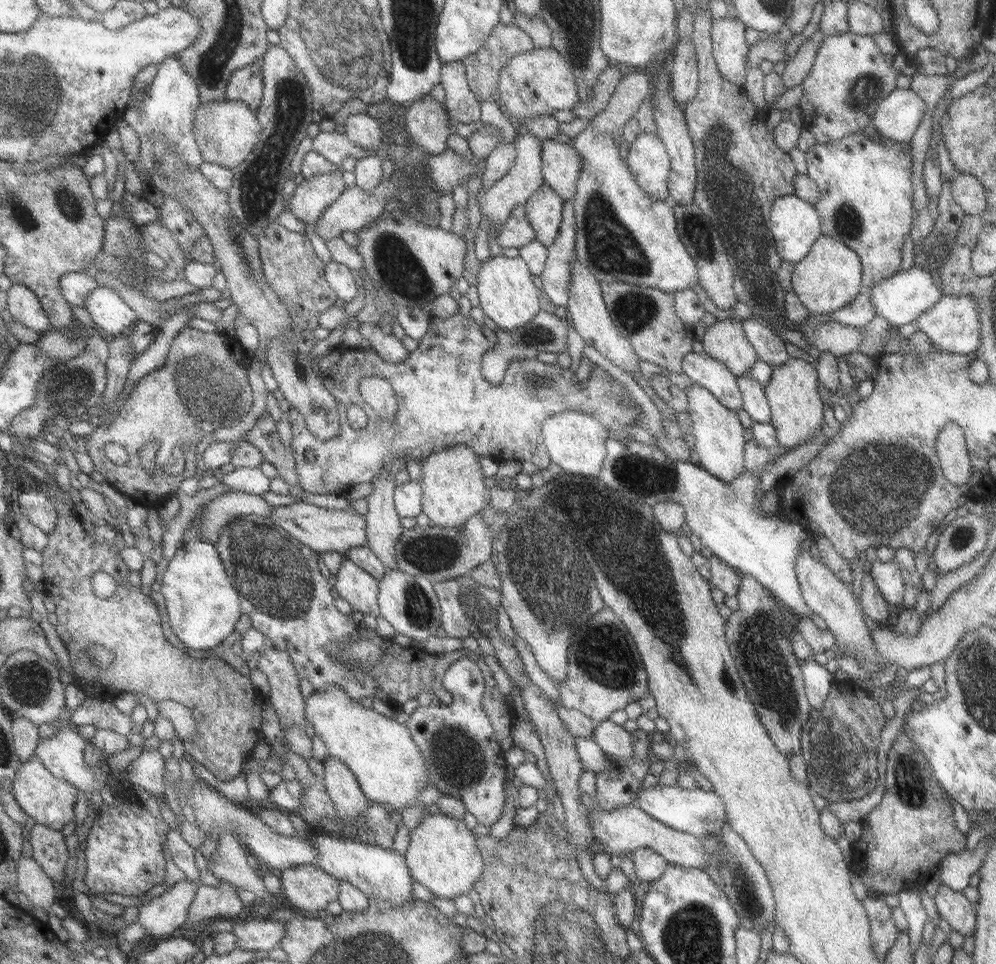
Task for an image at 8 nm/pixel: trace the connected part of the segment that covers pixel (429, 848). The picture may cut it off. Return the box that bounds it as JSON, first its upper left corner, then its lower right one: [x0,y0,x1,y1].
[404,813,483,899]

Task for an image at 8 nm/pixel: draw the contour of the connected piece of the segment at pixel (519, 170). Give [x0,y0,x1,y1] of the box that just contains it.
[477,134,544,256]

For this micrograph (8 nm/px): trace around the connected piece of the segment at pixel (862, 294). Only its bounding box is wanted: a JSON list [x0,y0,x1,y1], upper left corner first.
[827,286,875,329]

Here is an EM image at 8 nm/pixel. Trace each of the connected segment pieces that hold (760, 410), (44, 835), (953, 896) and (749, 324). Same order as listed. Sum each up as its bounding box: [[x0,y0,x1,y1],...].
[[736,376,770,423],[30,823,69,884],[932,885,976,937],[740,318,788,367]]

